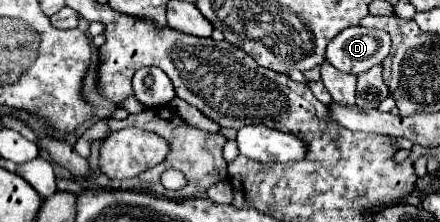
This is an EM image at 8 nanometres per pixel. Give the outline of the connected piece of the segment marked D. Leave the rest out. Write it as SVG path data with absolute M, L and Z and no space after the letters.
M352 26L346 28L344 32L340 32L326 48L326 60L336 66L338 70L350 72L350 74L360 74L364 70L368 70L370 66L382 64L382 60L388 56L390 52L390 38L388 34L384 34L382 30L372 30L372 28L364 28L364 26Z

